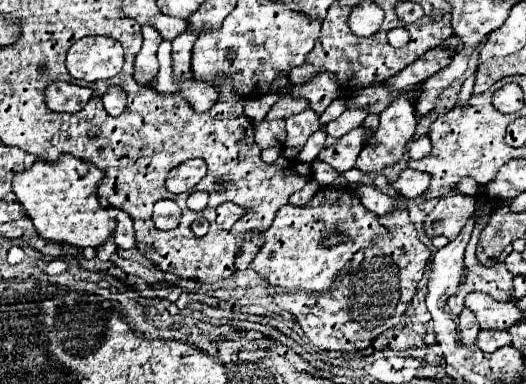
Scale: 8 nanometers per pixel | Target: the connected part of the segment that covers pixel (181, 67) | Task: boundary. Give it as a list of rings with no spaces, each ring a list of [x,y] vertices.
[[[190,31],[176,37],[172,41],[172,59],[174,59],[174,73],[178,77],[190,77],[192,79],[192,73],[190,73],[190,55],[192,55],[192,45],[194,45],[194,33]]]

